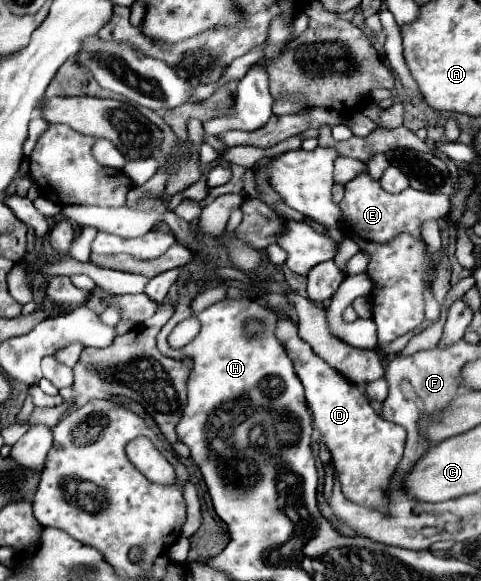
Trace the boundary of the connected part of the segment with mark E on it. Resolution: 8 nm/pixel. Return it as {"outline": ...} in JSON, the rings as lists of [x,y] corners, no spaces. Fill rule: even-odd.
{"outline":[[[362,172],[360,176],[356,176],[346,184],[346,194],[340,202],[340,208],[344,210],[344,216],[348,220],[348,228],[352,234],[358,234],[360,238],[368,238],[374,242],[388,242],[400,232],[408,232],[420,238],[420,224],[424,220],[444,218],[450,212],[452,202],[448,195],[428,194],[412,188],[400,194],[388,194],[382,190],[380,182],[372,180],[368,172]]]}

